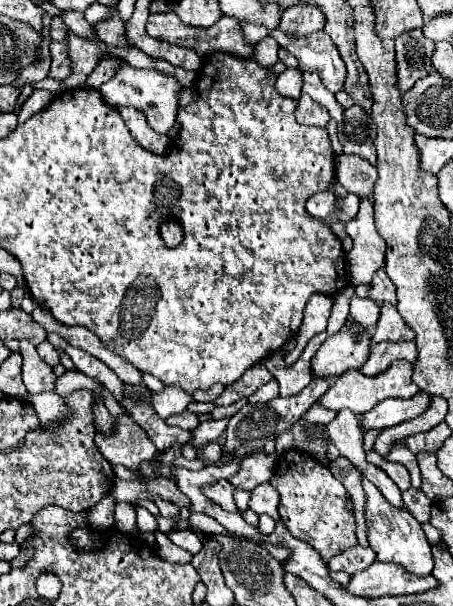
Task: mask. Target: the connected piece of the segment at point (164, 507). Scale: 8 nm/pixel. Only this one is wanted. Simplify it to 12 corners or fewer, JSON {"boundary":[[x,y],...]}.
{"boundary":[[155,499],[160,515],[175,518],[180,509],[174,503]]}

